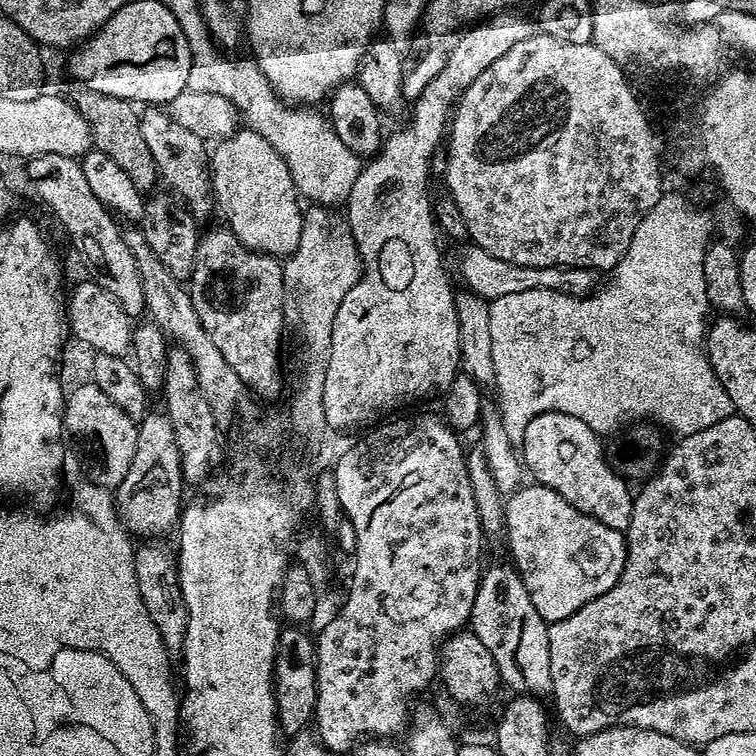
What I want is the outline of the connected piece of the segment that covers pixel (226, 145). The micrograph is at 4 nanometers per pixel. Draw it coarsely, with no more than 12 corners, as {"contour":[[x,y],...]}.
{"contour":[[247,128],[211,157],[227,227],[289,257],[304,212],[286,162]]}

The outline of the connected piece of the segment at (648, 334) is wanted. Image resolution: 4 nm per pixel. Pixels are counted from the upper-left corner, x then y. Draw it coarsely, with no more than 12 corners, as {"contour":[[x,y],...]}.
{"contour":[[620,296],[491,301],[513,446],[547,412],[597,434],[733,415],[707,355]]}

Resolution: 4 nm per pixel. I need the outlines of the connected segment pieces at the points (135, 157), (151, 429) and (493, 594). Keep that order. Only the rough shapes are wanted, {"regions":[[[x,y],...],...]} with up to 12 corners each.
{"regions":[[[85,89],[74,103],[140,192],[158,184],[132,101]],[[149,410],[114,490],[125,532],[164,538],[186,481],[174,426]],[[511,563],[483,569],[470,630],[513,693],[551,693],[549,621]]]}

